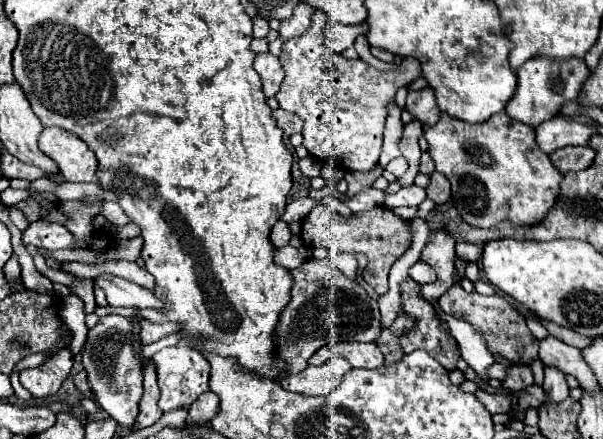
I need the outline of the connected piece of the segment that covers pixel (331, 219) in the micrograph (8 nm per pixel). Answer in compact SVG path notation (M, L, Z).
M321 200L315 204L315 208L307 214L307 218L301 222L301 238L305 242L305 246L311 248L327 248L331 252L349 252L349 254L365 254L367 256L367 266L363 268L361 276L363 280L377 292L377 294L385 294L387 292L387 274L393 266L393 262L407 252L407 248L411 246L411 238L413 238L413 230L409 228L409 222L401 220L399 216L395 216L391 210L369 210L365 214L353 216L351 220L343 218L339 212L329 210L329 206Z

